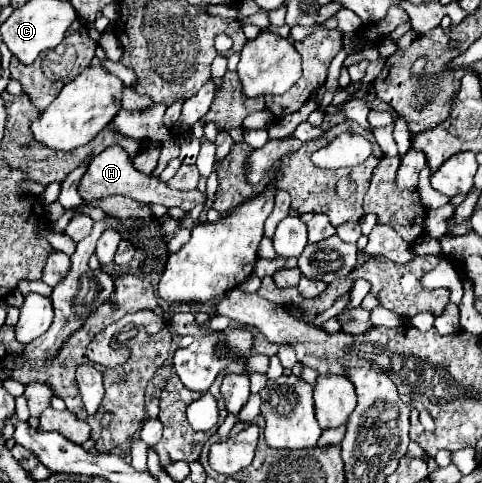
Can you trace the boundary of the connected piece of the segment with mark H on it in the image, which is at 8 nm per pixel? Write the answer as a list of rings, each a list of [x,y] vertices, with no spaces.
[[[118,145],[104,149],[100,155],[96,155],[88,163],[88,169],[86,169],[86,173],[84,173],[84,177],[80,179],[80,185],[78,185],[78,193],[80,193],[84,203],[92,203],[96,199],[104,199],[104,197],[110,197],[110,195],[126,195],[126,197],[132,197],[132,199],[146,204],[155,203],[167,208],[179,207],[187,213],[200,201],[206,203],[206,193],[200,193],[198,189],[192,191],[171,189],[166,183],[161,182],[157,175],[148,176],[138,173],[134,169],[128,153]]]

